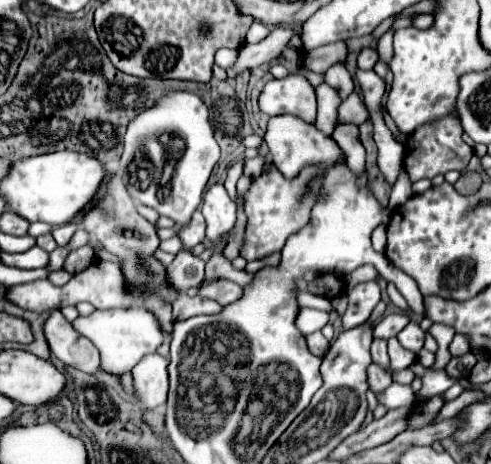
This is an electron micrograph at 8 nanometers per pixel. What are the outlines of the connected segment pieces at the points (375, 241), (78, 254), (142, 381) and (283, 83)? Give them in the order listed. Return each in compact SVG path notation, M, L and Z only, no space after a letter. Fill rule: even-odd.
M378 225L378 229L372 233L372 247L378 253L384 251L384 247L386 247L386 225Z
M82 245L82 247L78 247L78 249L68 253L68 257L64 261L64 269L68 273L76 275L76 273L82 273L84 269L88 269L88 265L92 265L92 261L94 261L92 247L90 245Z
M150 353L140 361L140 369L132 369L134 385L144 407L158 407L166 403L168 393L168 361Z
M292 73L284 79L272 79L266 83L260 95L260 109L268 115L296 115L310 125L316 123L316 95L314 87L300 77L300 73Z

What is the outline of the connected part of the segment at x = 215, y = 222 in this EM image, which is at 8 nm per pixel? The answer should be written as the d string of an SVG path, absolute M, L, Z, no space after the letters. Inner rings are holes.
M216 183L206 191L204 203L202 203L200 209L202 209L204 219L208 223L206 237L212 243L218 241L222 235L226 235L236 223L236 205L228 197L222 183Z

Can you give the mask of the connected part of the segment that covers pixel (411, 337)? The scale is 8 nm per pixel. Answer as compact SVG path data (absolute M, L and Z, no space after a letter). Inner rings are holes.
M410 321L410 325L406 325L400 333L398 333L398 341L402 343L402 347L418 353L424 345L424 331L420 329L420 325L416 321Z

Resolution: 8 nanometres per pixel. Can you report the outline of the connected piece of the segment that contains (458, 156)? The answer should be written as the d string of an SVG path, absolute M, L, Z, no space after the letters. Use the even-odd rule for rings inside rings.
M436 121L436 125L424 125L422 129L416 129L416 133L408 137L406 157L404 157L404 165L410 175L410 181L418 181L424 177L434 179L436 175L444 175L446 171L452 171L452 169L464 171L474 151L464 142L462 134L462 125L458 121Z

